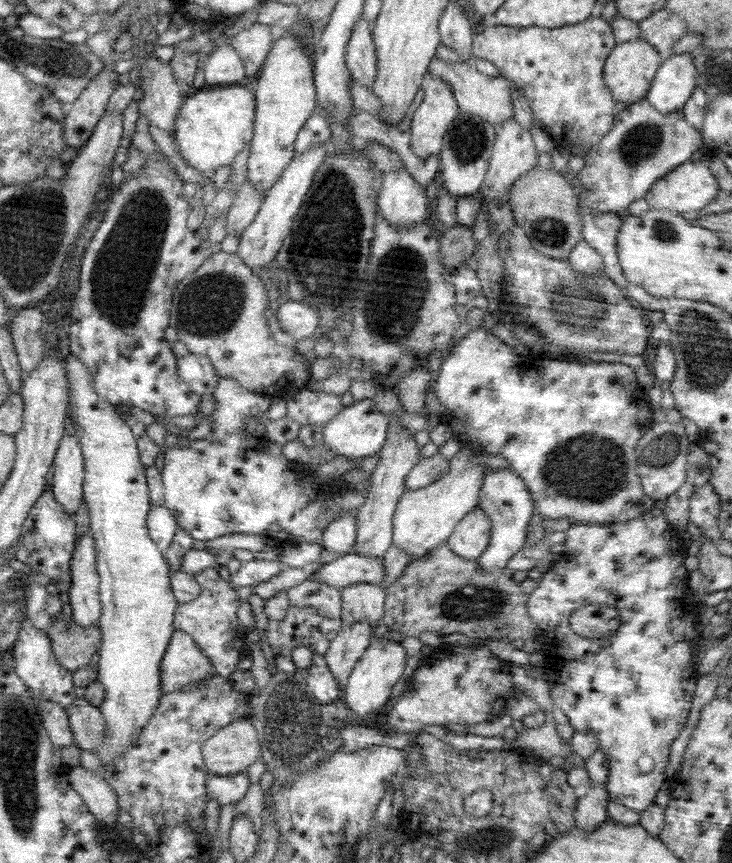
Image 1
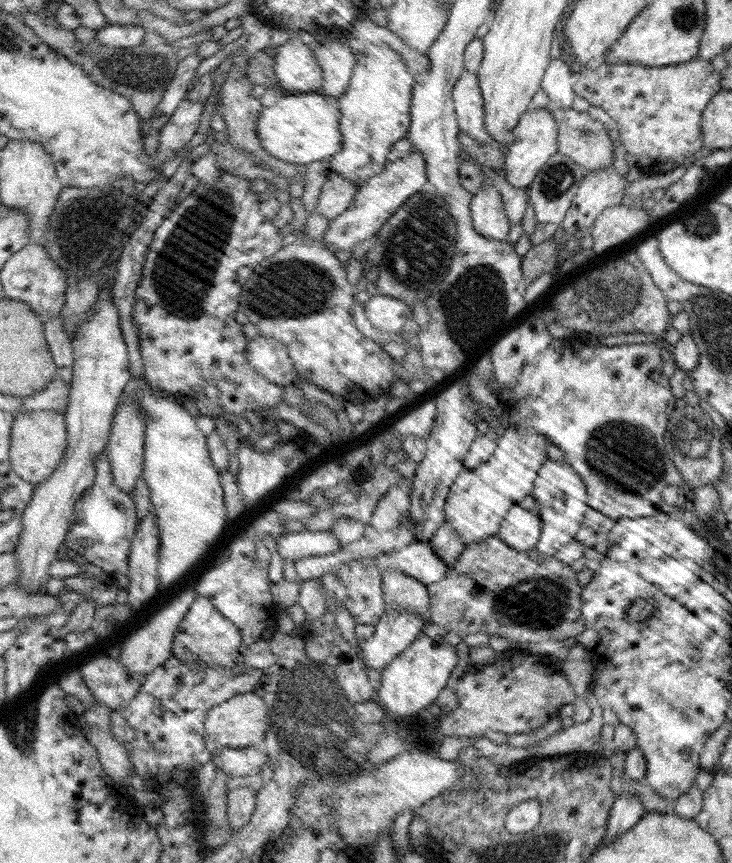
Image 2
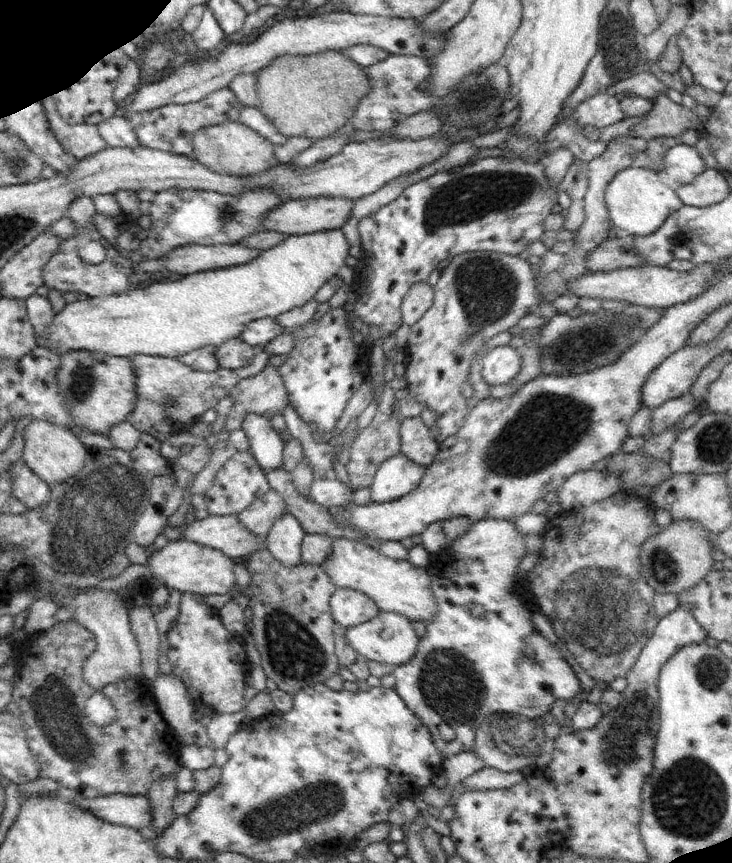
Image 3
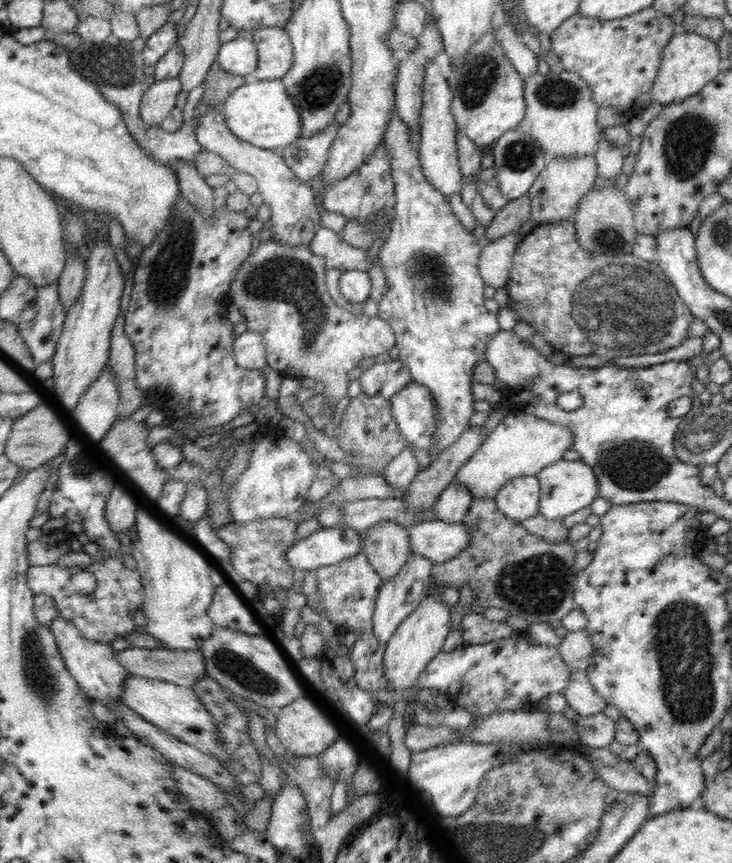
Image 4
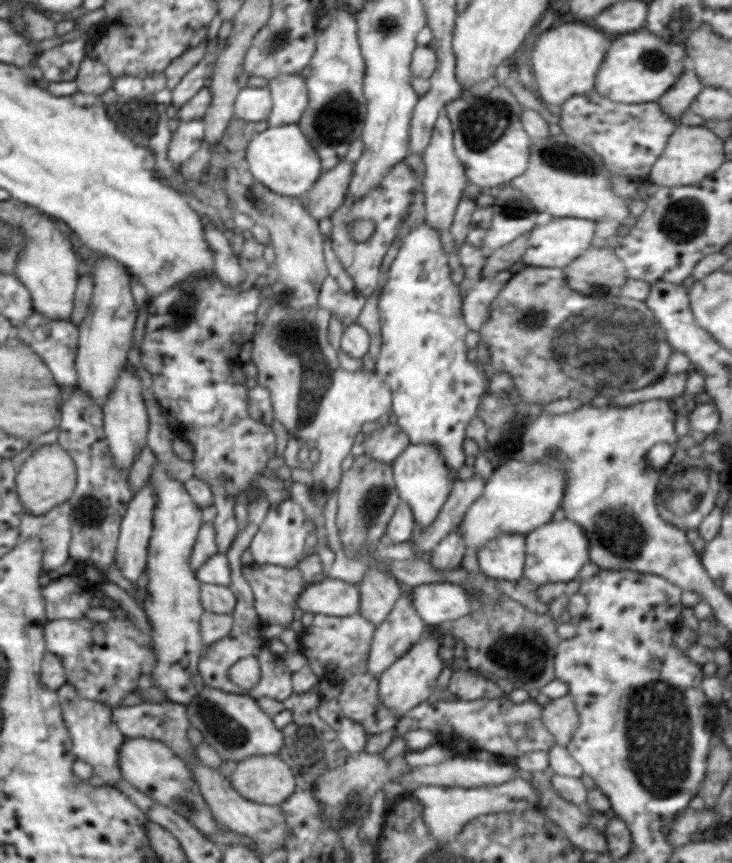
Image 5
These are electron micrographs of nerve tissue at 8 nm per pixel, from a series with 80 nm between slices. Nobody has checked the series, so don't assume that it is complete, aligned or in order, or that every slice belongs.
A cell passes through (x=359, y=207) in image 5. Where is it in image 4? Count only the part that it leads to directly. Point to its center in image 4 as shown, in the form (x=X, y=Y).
(x=361, y=196)

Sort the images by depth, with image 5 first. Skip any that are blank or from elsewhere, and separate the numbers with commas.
5, 4, 3, 2, 1

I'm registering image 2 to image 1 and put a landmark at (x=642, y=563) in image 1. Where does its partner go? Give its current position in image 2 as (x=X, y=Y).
(x=683, y=554)

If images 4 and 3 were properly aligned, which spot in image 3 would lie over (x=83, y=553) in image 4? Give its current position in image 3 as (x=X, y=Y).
(x=127, y=244)

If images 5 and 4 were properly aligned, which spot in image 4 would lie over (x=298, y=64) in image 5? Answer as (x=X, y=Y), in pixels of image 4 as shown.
(x=280, y=20)

